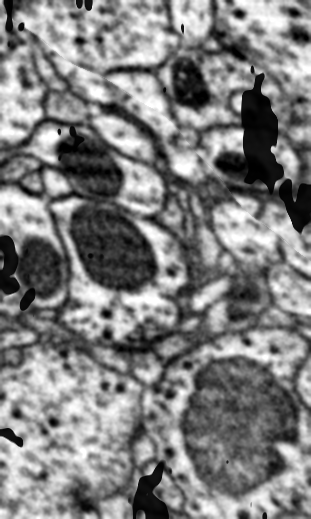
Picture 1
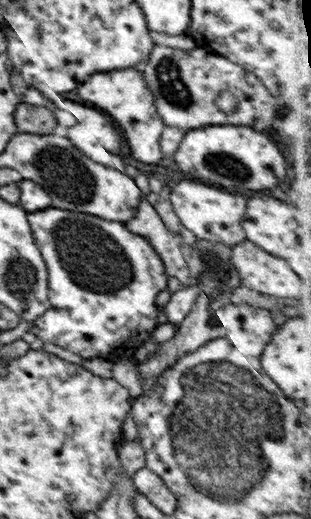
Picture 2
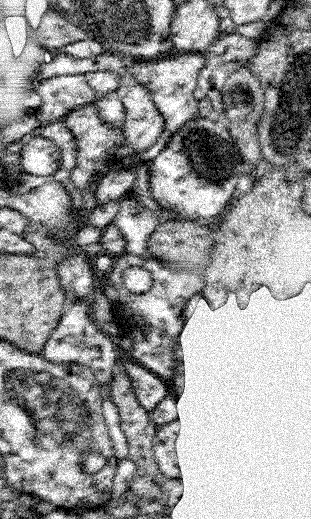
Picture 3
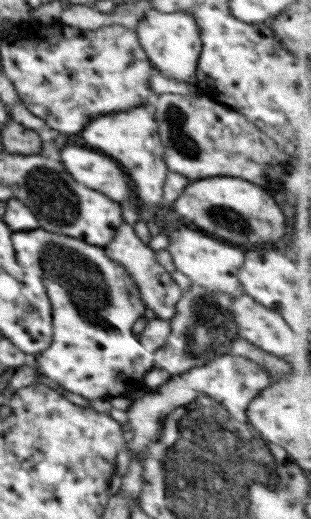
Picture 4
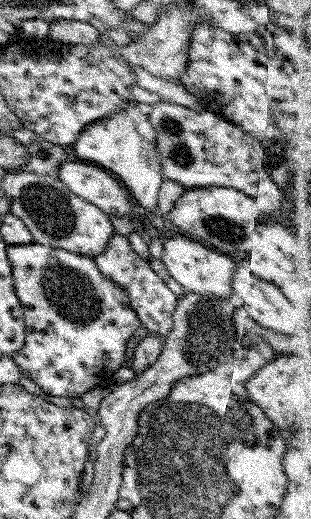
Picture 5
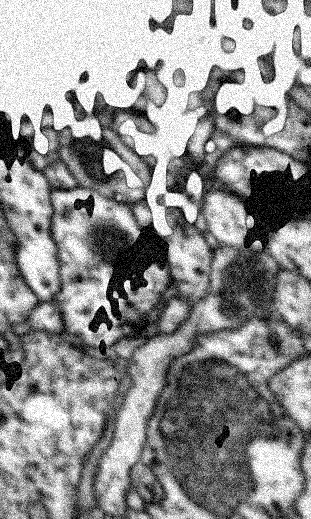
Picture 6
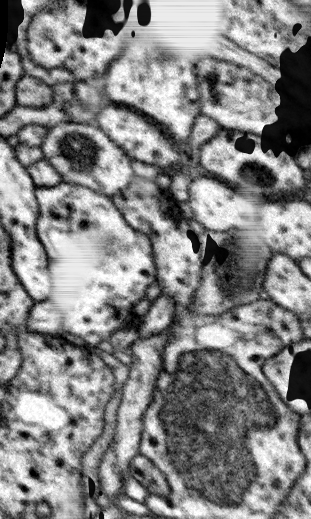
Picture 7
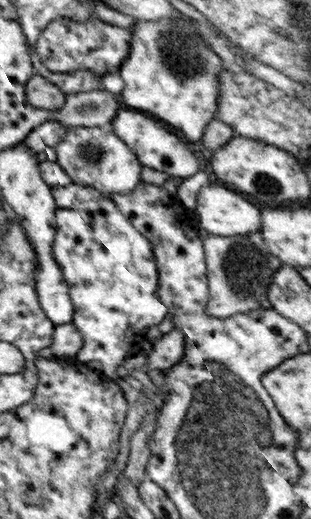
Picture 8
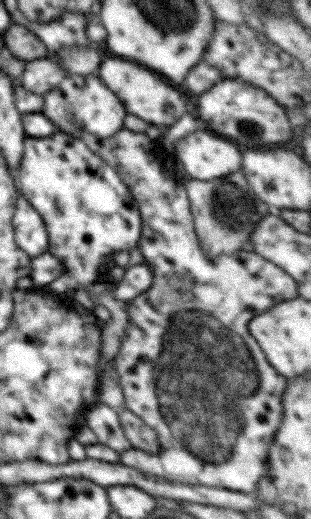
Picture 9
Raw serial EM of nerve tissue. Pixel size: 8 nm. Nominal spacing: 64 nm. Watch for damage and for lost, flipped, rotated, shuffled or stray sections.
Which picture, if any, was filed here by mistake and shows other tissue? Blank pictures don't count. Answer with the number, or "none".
3

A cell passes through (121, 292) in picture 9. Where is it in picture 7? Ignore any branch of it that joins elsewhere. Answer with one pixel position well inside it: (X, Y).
(161, 315)

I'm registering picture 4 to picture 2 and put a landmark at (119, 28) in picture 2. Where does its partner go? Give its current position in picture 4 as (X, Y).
(129, 75)

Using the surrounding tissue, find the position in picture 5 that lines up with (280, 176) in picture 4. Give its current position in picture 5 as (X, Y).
(277, 152)

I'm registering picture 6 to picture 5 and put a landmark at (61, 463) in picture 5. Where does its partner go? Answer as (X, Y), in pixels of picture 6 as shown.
(87, 411)

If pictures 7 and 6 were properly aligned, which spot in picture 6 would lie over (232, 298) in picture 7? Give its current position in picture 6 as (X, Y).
(240, 311)

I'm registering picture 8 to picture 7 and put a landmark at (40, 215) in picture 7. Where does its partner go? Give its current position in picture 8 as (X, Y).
(61, 237)

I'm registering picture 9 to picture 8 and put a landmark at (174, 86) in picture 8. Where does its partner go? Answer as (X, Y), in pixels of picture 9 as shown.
(156, 34)

